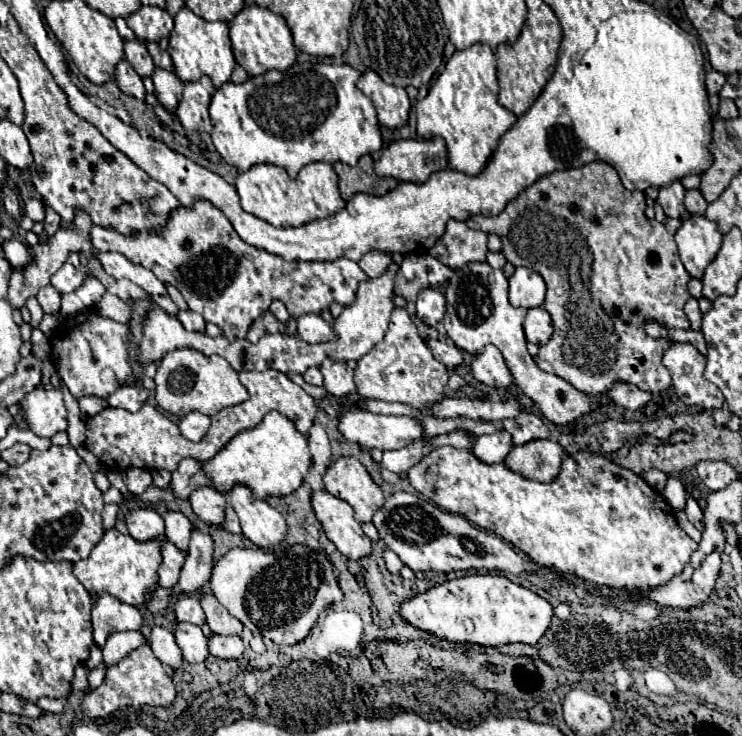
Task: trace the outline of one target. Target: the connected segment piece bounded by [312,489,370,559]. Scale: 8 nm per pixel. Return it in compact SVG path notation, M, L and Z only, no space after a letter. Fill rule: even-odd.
M320 489L312 491L312 509L320 521L326 537L348 559L362 559L370 555L370 539L364 535L360 523L354 519L352 507L332 493Z

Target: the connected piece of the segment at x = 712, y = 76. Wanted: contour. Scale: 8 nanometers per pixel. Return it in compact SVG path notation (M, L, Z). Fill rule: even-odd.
M710 69L710 71L706 73L706 89L708 89L710 95L716 95L716 93L724 87L724 83L726 83L726 77L720 75L718 71Z

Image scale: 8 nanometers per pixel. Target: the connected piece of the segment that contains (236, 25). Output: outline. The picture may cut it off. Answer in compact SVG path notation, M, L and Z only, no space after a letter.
M244 7L232 21L230 21L230 39L236 63L248 71L250 77L264 75L266 71L286 71L296 61L296 47L292 41L292 33L284 21L284 17L272 13L266 7Z

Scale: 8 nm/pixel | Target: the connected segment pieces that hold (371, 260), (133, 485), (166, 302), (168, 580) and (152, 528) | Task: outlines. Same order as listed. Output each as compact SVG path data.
M370 251L368 255L364 255L364 263L360 261L360 267L368 277L372 277L372 275L380 275L380 271L388 267L388 263L392 263L392 255L382 251Z
M128 469L124 473L124 483L134 495L142 495L146 489L154 485L152 475L146 469Z
M146 295L146 299L152 301L152 303L156 303L160 309L164 309L170 315L174 315L178 311L178 307L172 303L172 299L168 295Z
M168 541L168 543L164 545L162 557L164 557L164 561L162 561L160 571L158 571L158 575L160 575L160 585L162 585L162 587L174 587L176 581L178 581L178 577L180 577L180 571L182 571L182 565L184 565L184 561L186 561L186 555L184 555L184 551L180 551L174 543Z
M134 507L124 517L128 533L136 541L148 541L164 533L164 521L152 507Z

